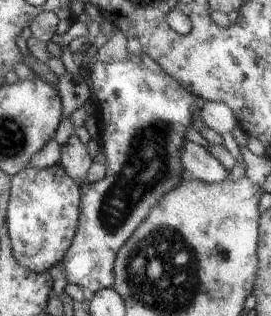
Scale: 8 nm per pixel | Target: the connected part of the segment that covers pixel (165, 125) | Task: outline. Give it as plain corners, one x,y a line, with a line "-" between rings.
132,60
127,62
121,61
120,63
107,64
104,62
96,62
91,68
90,83
92,83
92,97
96,107
98,109
98,115
101,120
101,141
100,149
106,154
106,177
103,177
100,181
88,183
81,190
82,197
80,200
80,213
79,222
77,225
77,230
72,242
72,245
66,251
65,256
60,261
58,267
60,271
63,271
63,276
65,277
67,283
72,283
82,287
82,289
88,289
92,293
96,293
99,289
111,287
113,284
113,265
116,259
116,254
118,250
126,243
126,240
130,237
130,234
140,225
140,222
150,213
150,210
160,201
160,198
168,193
180,180
182,180
185,175
183,167
180,163
180,152
181,147
186,141
185,131
186,128
192,126
192,115
194,111
200,111
200,109
195,108
194,103
198,97
194,96
190,91
184,89
179,81
175,78
170,77
163,71
163,73
154,73
146,67
140,67
136,65

